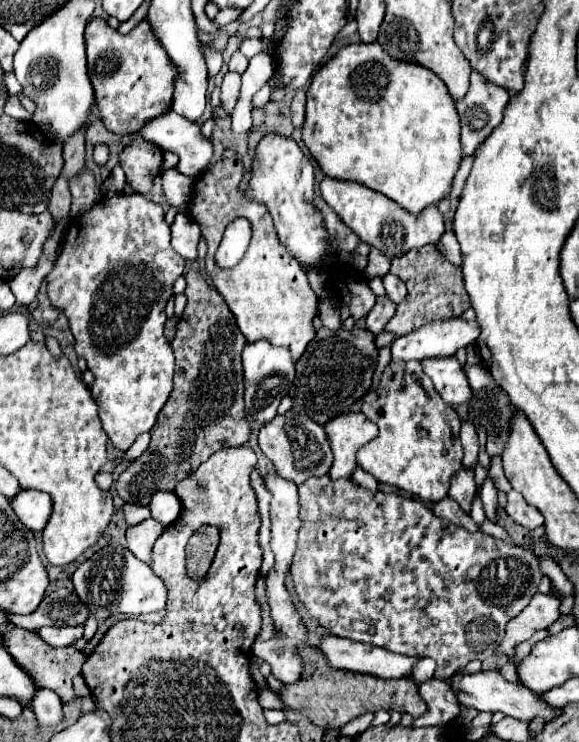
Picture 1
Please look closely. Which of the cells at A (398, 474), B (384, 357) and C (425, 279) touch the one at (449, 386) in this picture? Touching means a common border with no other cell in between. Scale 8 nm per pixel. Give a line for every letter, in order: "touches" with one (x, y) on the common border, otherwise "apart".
A: touches (435, 388)
B: apart
C: apart

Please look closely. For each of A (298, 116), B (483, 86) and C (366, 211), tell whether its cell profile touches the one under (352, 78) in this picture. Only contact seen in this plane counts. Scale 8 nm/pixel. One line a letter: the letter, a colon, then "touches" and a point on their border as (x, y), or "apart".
A: touches (305, 107)
B: touches (460, 128)
C: touches (380, 193)

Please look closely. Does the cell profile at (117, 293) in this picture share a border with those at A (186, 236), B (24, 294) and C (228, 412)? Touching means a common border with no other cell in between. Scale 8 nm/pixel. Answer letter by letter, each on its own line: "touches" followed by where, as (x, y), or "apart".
A: touches (174, 248)
B: touches (57, 254)
C: touches (172, 384)

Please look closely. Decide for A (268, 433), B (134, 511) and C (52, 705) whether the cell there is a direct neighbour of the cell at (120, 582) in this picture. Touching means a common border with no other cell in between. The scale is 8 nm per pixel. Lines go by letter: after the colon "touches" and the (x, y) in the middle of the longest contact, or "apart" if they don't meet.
A: apart
B: apart
C: apart

